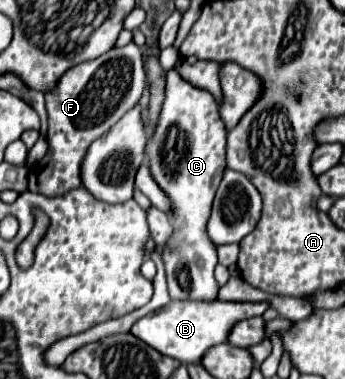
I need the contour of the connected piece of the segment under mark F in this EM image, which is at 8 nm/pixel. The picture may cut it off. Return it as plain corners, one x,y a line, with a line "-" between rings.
133,42
121,48
111,48
109,52
101,54
95,60
81,62
73,68
69,68
55,84
53,90
45,94
45,104
47,104
47,114
49,114
49,130
47,130
47,142
49,142
49,152
47,156
37,162
35,166
29,168
29,190
43,194
47,198
63,196
75,188
81,186
81,162
99,136
103,136
119,118
131,110
141,94
145,90
145,72
143,72
143,58
141,58
141,48
135,46

